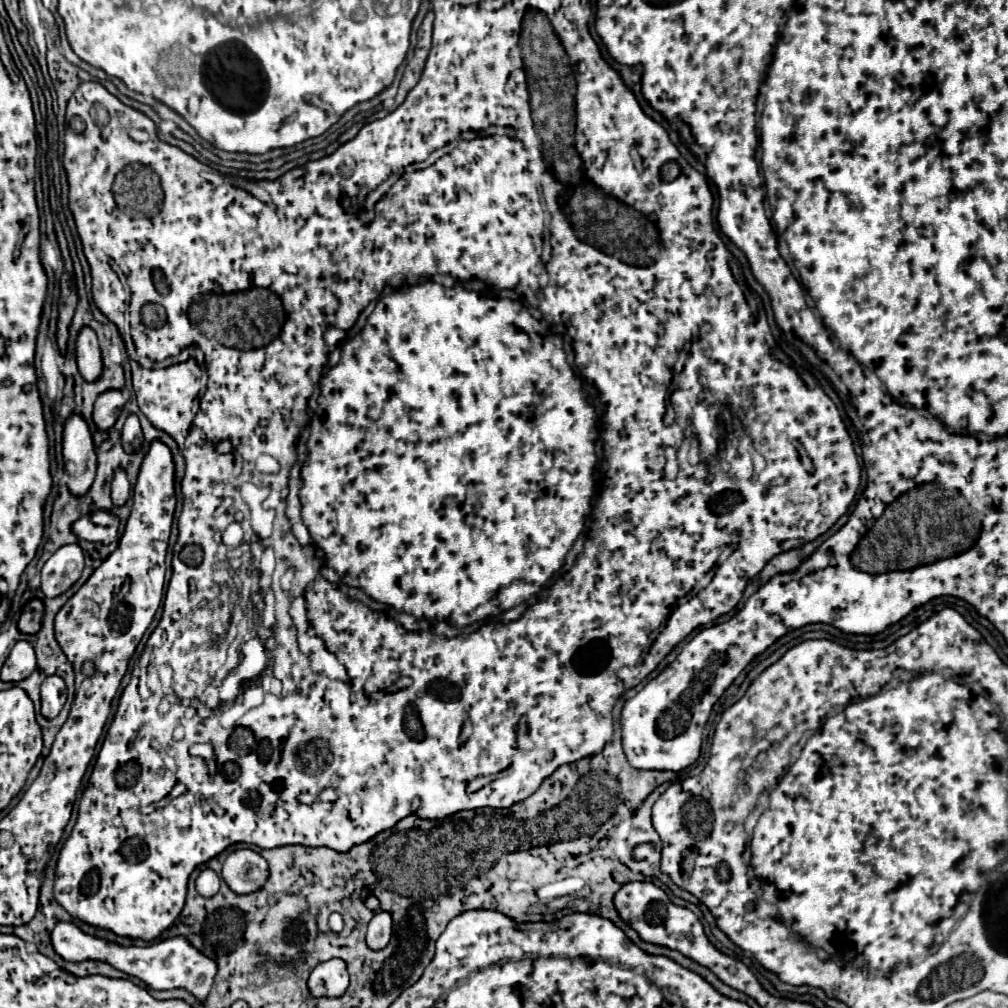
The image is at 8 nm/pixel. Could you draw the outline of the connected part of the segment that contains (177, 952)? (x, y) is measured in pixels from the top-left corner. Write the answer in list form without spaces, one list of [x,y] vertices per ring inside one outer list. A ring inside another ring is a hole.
[[[60,921],[56,923],[50,938],[54,951],[64,961],[72,961],[72,963],[102,961],[102,963],[116,967],[118,971],[124,971],[132,977],[138,977],[150,989],[176,989],[176,987],[180,987],[180,989],[190,991],[200,1001],[206,999],[217,973],[215,961],[202,955],[194,945],[188,945],[188,939],[180,937],[180,935],[152,943],[152,945],[146,945],[146,947],[136,947],[136,945],[124,947],[124,945],[112,943],[108,939],[88,935],[78,925],[74,925],[70,921]]]

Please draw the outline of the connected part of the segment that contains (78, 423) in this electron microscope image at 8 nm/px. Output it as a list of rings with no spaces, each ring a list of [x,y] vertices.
[[[78,413],[70,415],[64,423],[62,453],[66,463],[74,465],[72,473],[68,473],[68,489],[72,491],[72,495],[80,497],[90,489],[96,477],[96,451],[90,429]]]

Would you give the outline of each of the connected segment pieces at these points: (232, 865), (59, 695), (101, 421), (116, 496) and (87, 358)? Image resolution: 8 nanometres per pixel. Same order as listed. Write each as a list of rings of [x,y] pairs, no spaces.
[[[238,849],[226,857],[222,877],[234,893],[252,893],[264,885],[268,865],[260,853],[252,849]]]
[[[52,675],[48,677],[42,687],[40,687],[40,695],[42,695],[42,715],[46,719],[54,719],[58,717],[60,709],[66,703],[66,683],[62,677]]]
[[[110,389],[110,391],[100,393],[100,397],[94,403],[94,423],[96,423],[96,427],[100,431],[110,429],[116,423],[126,401],[128,401],[128,393],[120,391],[120,389]]]
[[[120,467],[114,473],[114,481],[112,481],[112,501],[116,507],[124,505],[128,501],[132,491],[132,486],[128,483],[126,471]]]
[[[82,327],[76,339],[76,361],[86,381],[96,381],[102,373],[102,357],[96,333],[90,327]]]

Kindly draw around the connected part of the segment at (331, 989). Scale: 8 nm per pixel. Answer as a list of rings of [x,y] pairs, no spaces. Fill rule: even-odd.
[[[328,961],[328,963],[320,963],[310,979],[308,979],[308,987],[310,993],[314,997],[338,997],[346,991],[348,987],[348,971],[346,965],[342,961]]]

